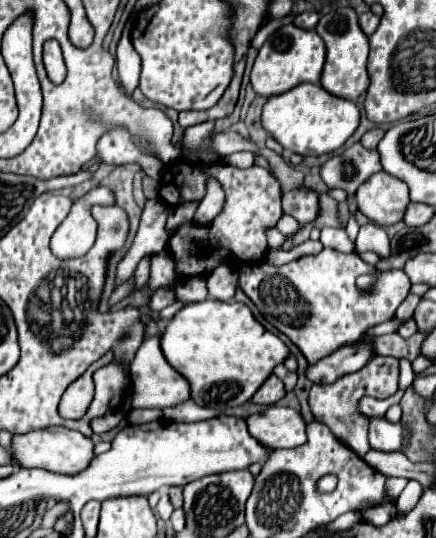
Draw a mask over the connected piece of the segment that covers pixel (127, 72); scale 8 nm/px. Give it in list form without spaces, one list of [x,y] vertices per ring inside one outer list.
[[[129,25],[125,27],[123,37],[119,41],[119,47],[117,47],[117,67],[119,67],[119,79],[125,87],[125,93],[131,95],[139,83],[141,57],[131,45],[131,27]]]

